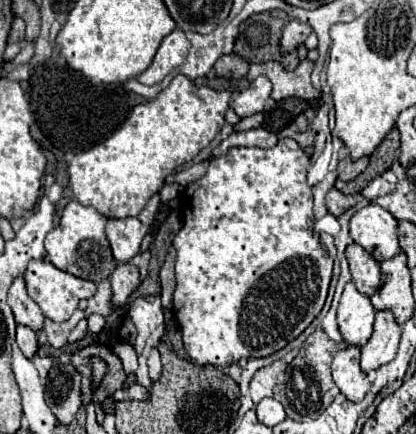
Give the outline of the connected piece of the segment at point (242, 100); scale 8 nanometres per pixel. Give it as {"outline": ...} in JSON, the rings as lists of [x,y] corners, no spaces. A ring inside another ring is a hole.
{"outline":[[[258,77],[250,83],[248,89],[238,93],[232,107],[238,113],[238,117],[250,117],[254,113],[264,111],[264,105],[266,105],[266,99],[270,97],[270,93],[272,93],[270,79],[268,77]]]}

